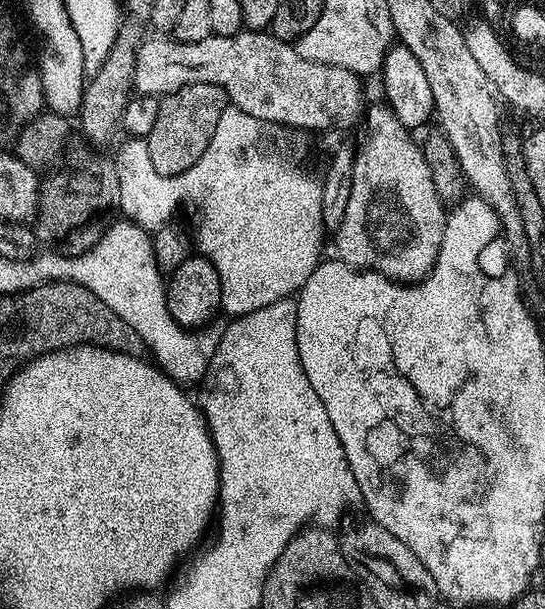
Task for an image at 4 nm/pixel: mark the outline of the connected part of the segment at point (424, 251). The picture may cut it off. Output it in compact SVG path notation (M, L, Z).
M370 105L367 110L369 139L362 144L361 155L358 153L353 160L351 196L348 197L342 224L335 232L336 257L359 270L373 270L376 274L387 276L392 282L412 284L427 277L436 263L445 239L447 210L435 188L431 168L418 139L417 142L413 139L414 135L406 130L388 105L380 105Z

